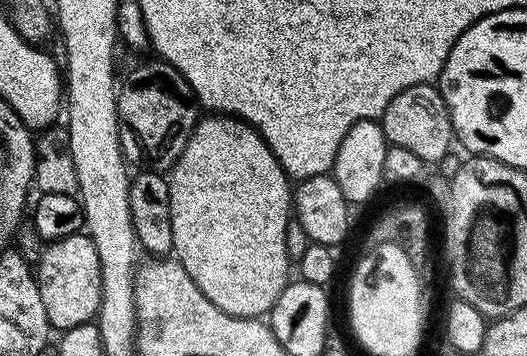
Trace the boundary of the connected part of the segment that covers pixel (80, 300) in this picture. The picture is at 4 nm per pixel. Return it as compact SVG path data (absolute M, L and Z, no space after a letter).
M87 233L71 234L49 241L38 263L38 281L42 292L42 304L46 307L48 323L52 325L53 331L69 330L83 322L93 321L99 315L102 300L102 264L98 260L98 248L94 248L94 240L88 237Z

